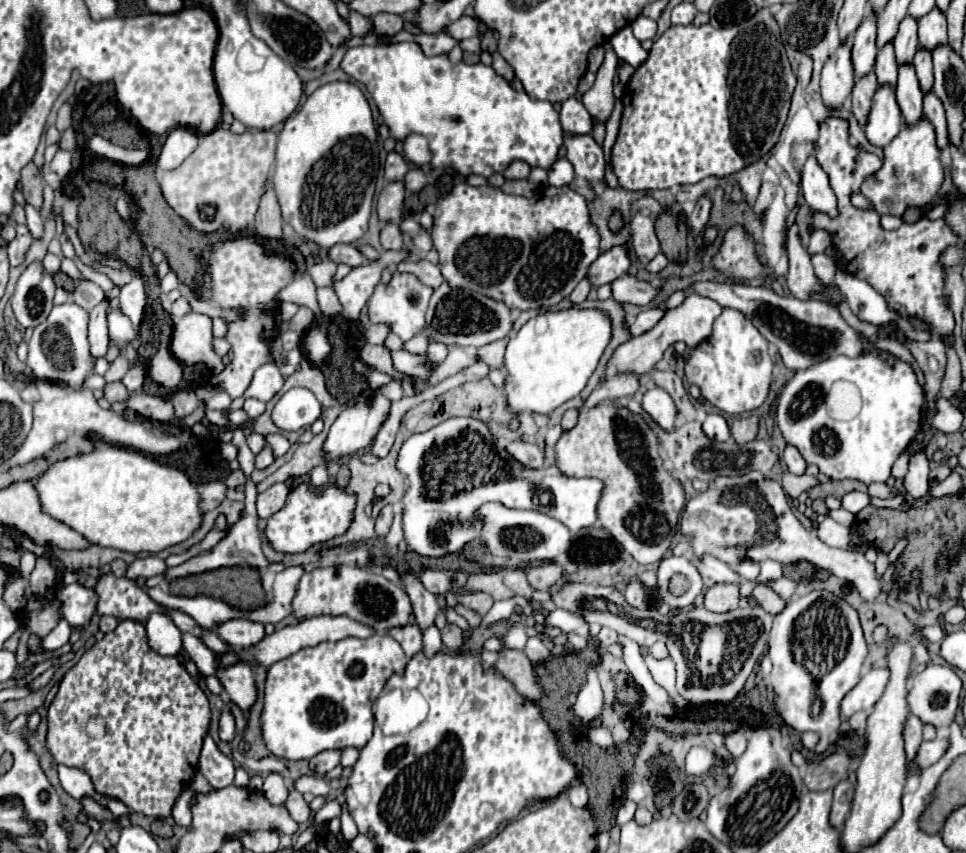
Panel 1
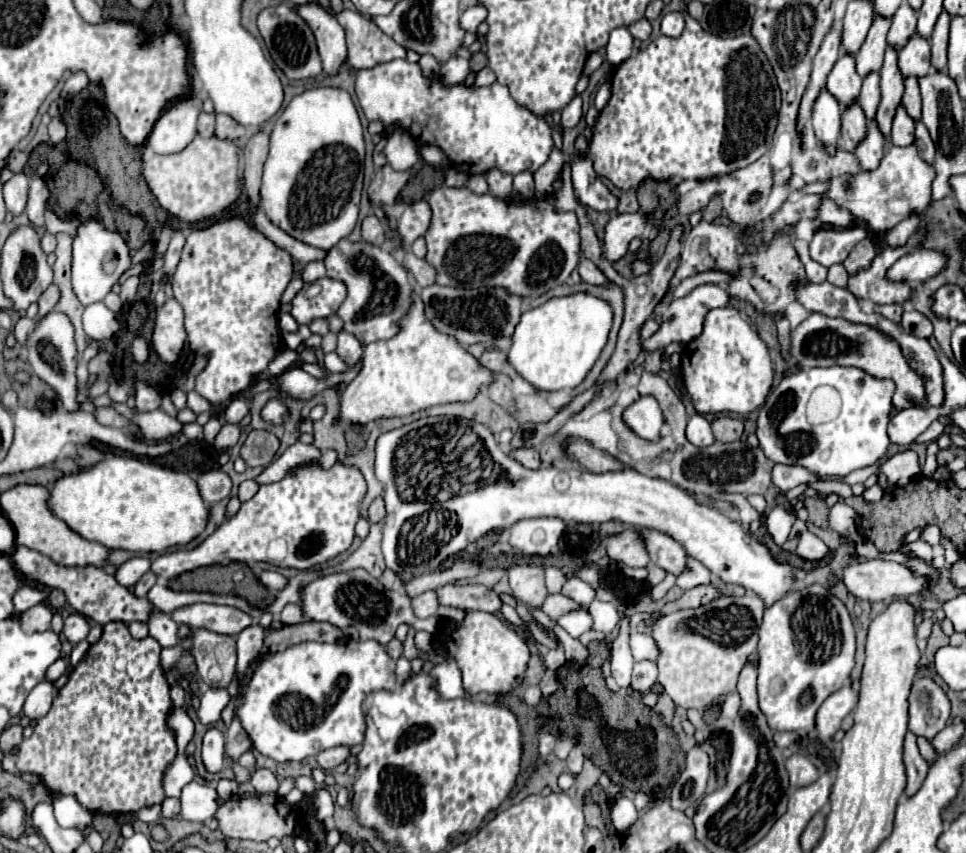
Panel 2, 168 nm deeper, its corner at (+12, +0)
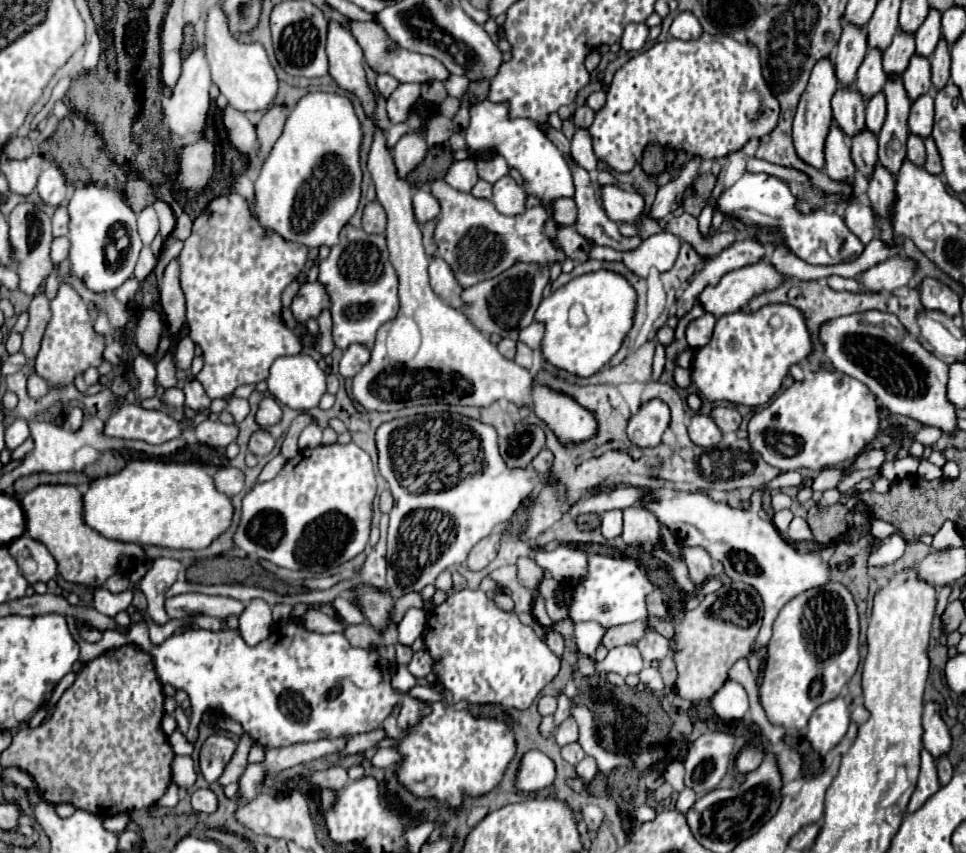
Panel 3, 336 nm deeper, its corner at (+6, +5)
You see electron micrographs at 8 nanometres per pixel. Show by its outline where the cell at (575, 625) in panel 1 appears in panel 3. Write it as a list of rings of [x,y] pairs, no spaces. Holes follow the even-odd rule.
[[[590,555],[588,575],[576,587],[564,587],[564,601],[570,609],[572,621],[598,621],[604,627],[632,623],[646,619],[646,595],[652,591],[644,569],[632,559],[616,559],[606,555]]]

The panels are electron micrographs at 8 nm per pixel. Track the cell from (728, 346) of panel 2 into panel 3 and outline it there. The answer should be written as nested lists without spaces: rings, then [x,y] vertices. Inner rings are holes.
[[[768,305],[756,313],[736,311],[716,321],[708,345],[694,351],[692,381],[708,401],[730,401],[748,407],[768,403],[780,389],[792,363],[810,355],[810,333],[806,321],[792,305]],[[772,315],[780,317],[780,327],[772,327]]]

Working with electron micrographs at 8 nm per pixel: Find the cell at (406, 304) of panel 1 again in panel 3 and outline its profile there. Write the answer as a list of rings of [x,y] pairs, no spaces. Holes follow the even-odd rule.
[[[346,225],[340,233],[340,243],[320,261],[318,281],[326,285],[332,299],[332,337],[340,349],[346,349],[350,343],[372,347],[378,327],[398,315],[398,275],[388,259],[386,239],[382,235],[368,235],[364,229]]]

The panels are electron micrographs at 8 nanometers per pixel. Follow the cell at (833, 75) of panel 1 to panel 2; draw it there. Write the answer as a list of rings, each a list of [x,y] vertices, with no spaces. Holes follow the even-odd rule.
[[[822,90],[814,104],[810,124],[816,140],[830,156],[836,154],[836,142],[840,136],[840,114],[840,104],[834,100],[834,96],[830,96],[830,92]]]

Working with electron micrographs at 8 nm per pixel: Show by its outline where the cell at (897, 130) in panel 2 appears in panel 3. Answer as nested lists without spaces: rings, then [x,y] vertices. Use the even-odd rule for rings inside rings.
[[[914,133],[908,135],[908,159],[912,159],[912,163],[920,163],[920,165],[924,165],[924,159],[926,159],[924,141]]]

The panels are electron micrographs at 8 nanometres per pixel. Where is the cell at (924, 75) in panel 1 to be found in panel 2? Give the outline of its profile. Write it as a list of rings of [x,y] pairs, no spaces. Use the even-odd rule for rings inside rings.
[[[906,78],[904,80],[904,98],[902,98],[902,106],[908,112],[908,116],[918,122],[920,120],[920,90],[918,90],[918,80],[916,78]]]

